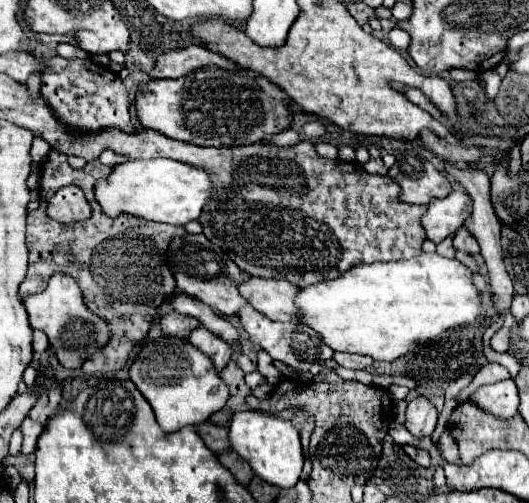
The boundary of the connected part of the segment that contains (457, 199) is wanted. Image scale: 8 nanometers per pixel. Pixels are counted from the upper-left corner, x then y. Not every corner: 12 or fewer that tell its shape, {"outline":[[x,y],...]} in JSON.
{"outline":[[464,191],[432,199],[422,225],[440,243],[464,225],[472,199]]}

